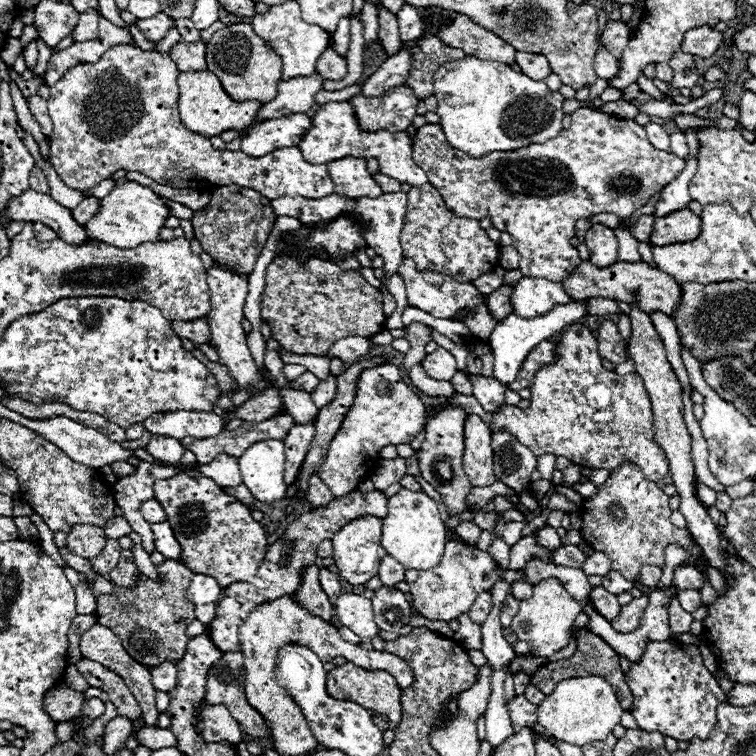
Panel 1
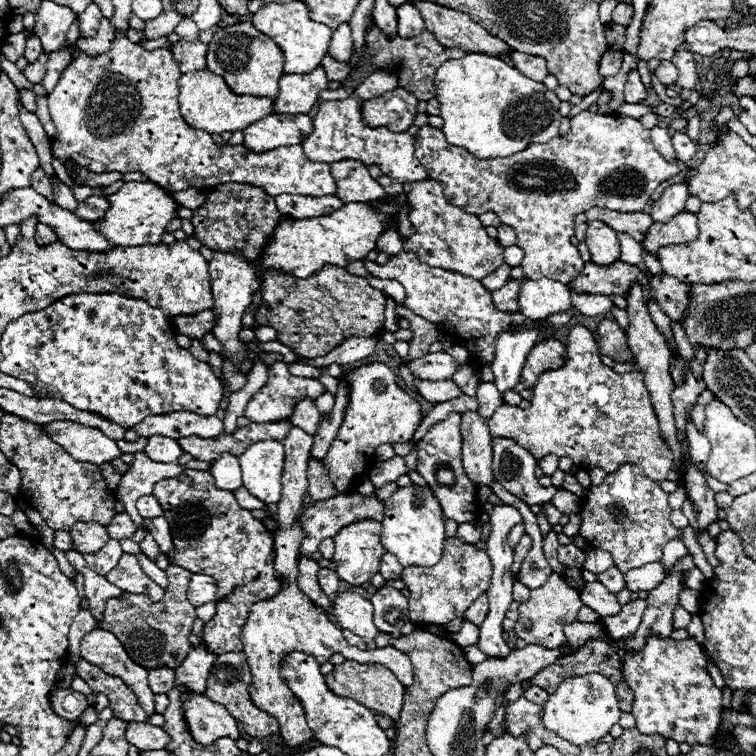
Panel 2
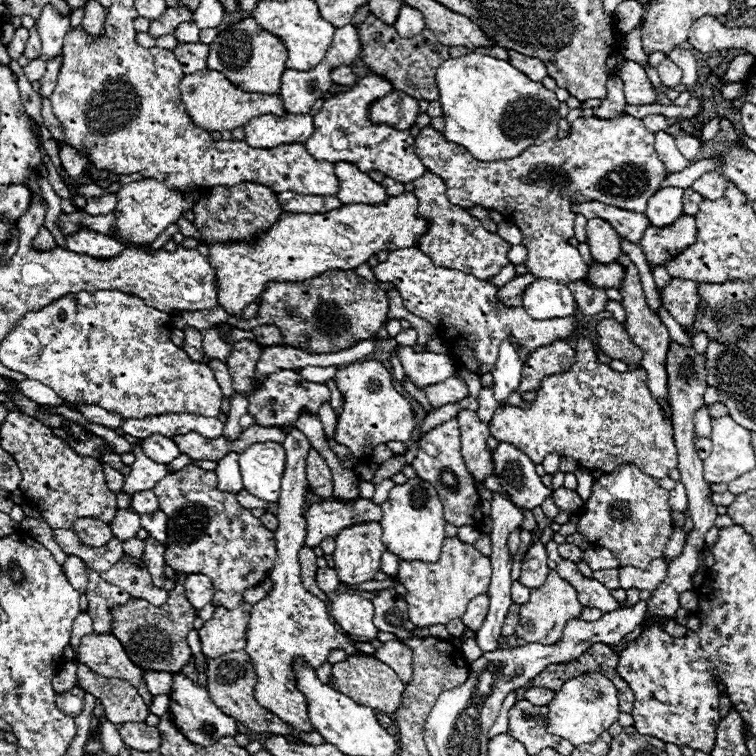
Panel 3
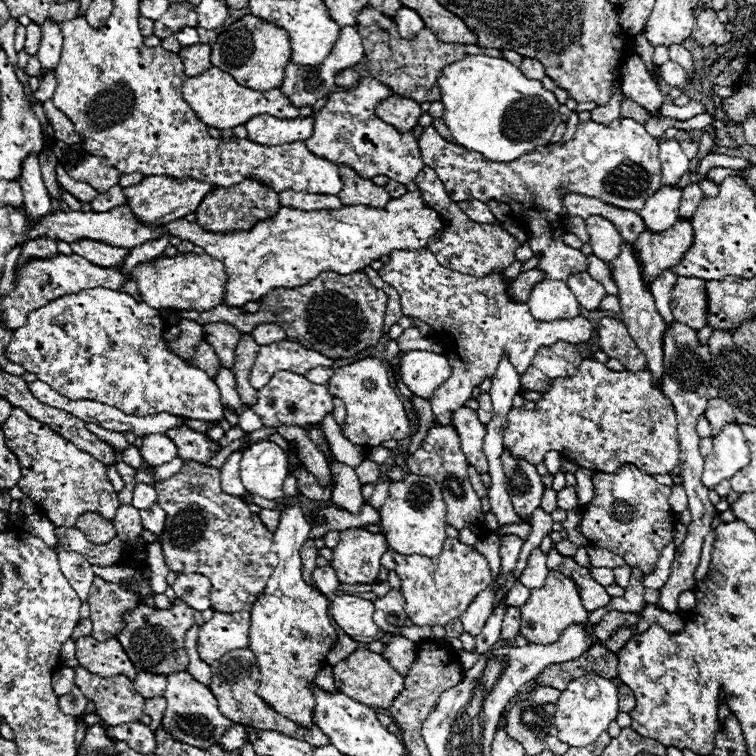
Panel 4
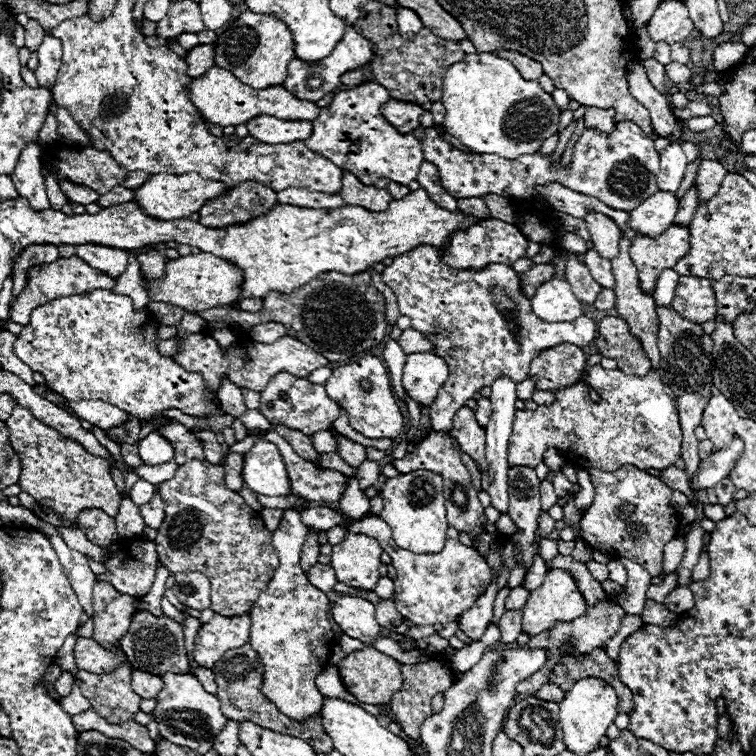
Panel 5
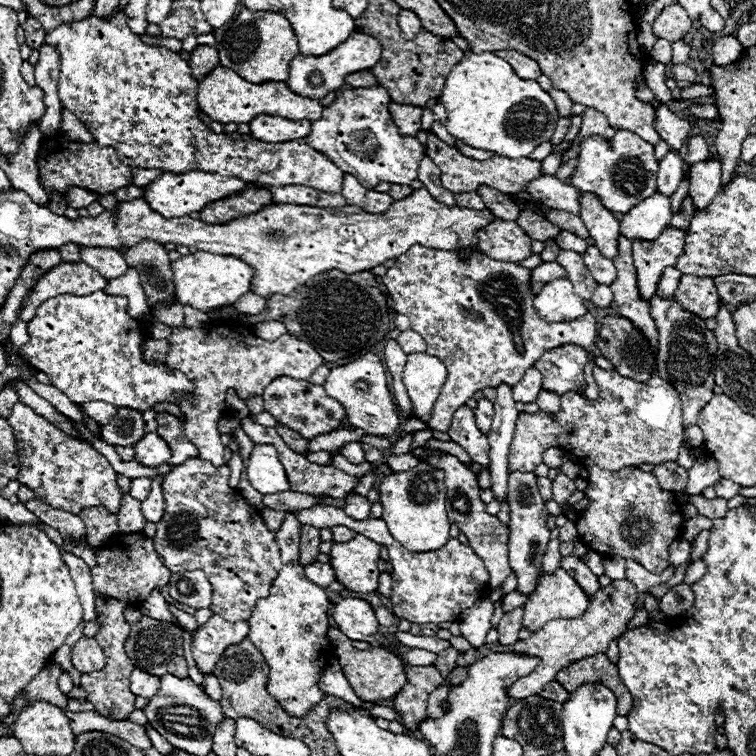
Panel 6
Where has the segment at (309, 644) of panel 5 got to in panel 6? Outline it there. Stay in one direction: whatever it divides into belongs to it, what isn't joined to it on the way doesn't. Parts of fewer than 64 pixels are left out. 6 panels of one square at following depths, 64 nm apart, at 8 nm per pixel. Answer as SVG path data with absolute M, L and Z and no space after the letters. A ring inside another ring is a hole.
M286 512L280 530L276 530L282 568L270 586L270 594L256 602L252 616L248 618L248 638L262 652L270 668L266 690L292 716L304 716L314 704L324 698L316 684L330 656L330 642L326 636L330 600L320 586L312 584L304 576L304 568L298 562L300 526L302 524L296 522L296 516L292 512Z

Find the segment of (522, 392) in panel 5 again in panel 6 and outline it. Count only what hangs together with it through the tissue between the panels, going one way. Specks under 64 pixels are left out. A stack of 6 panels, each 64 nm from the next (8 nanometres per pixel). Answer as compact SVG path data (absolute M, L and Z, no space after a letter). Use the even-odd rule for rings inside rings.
M530 368L512 390L516 402L534 402L538 398L538 392L542 390L542 374L536 368Z

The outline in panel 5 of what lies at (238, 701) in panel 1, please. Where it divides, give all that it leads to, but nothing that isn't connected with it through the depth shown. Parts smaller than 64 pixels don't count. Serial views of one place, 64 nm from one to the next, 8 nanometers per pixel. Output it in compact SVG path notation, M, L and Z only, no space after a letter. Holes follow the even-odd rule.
M244 644L240 648L228 650L216 666L212 666L212 672L216 676L216 686L218 686L218 698L220 698L220 708L228 720L234 722L256 722L258 726L268 726L270 730L280 730L280 734L296 734L296 738L304 738L316 752L330 752L332 738L322 730L320 724L320 714L314 714L308 722L300 724L296 720L290 720L288 716L280 714L276 706L260 692L262 688L262 678L264 678L264 666L260 662L260 656L256 650L252 650L250 644Z

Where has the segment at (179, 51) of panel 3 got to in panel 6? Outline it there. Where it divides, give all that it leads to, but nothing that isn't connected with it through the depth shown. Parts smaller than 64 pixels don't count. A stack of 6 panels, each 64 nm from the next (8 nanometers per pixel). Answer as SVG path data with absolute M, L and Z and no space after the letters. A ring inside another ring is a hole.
M198 46L192 54L190 54L190 70L192 70L192 76L196 80L204 78L210 70L214 70L220 62L218 62L218 50L212 48L212 46Z

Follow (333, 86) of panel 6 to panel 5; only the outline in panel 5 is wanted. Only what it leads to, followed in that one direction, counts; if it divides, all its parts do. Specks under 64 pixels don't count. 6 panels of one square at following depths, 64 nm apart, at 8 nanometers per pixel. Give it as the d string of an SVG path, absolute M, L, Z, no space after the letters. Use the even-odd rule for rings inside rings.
M348 26L348 30L344 32L344 38L336 44L336 50L332 50L332 54L320 62L300 62L300 60L292 60L288 64L288 76L284 80L284 88L288 88L288 92L292 92L296 98L308 100L308 102L316 102L320 100L326 92L332 92L336 86L340 86L340 76L344 72L356 70L364 64L368 64L372 60L372 46L366 38L362 38L352 26Z

